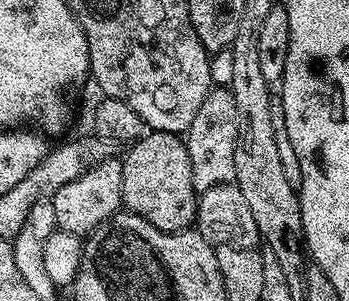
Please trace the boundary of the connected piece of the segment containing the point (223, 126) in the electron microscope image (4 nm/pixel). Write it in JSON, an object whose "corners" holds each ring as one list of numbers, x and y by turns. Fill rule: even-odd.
{"corners":[[211,87,196,118,192,118,192,126,184,134,188,158,192,162,192,182,195,189,205,190,233,181,237,133,236,98,232,98,229,87]]}

